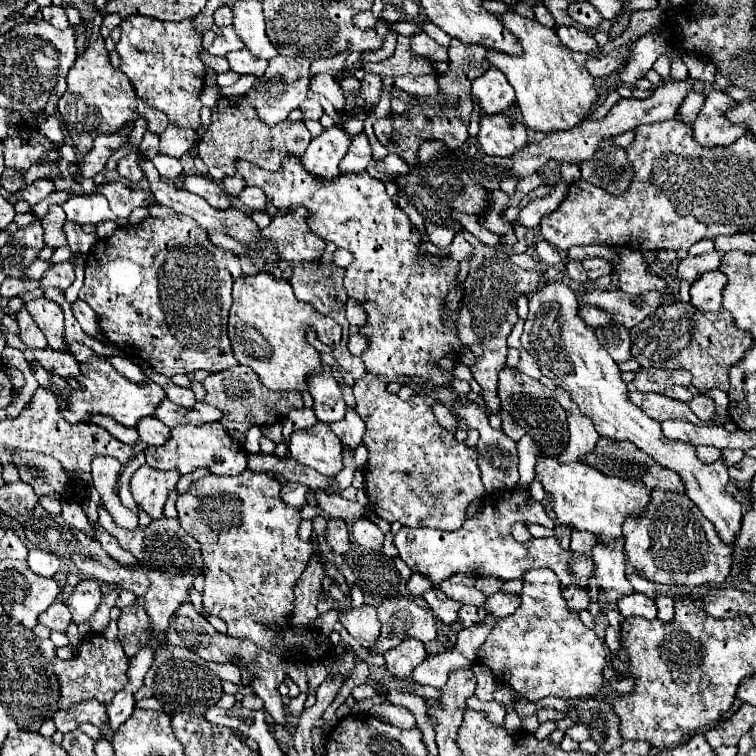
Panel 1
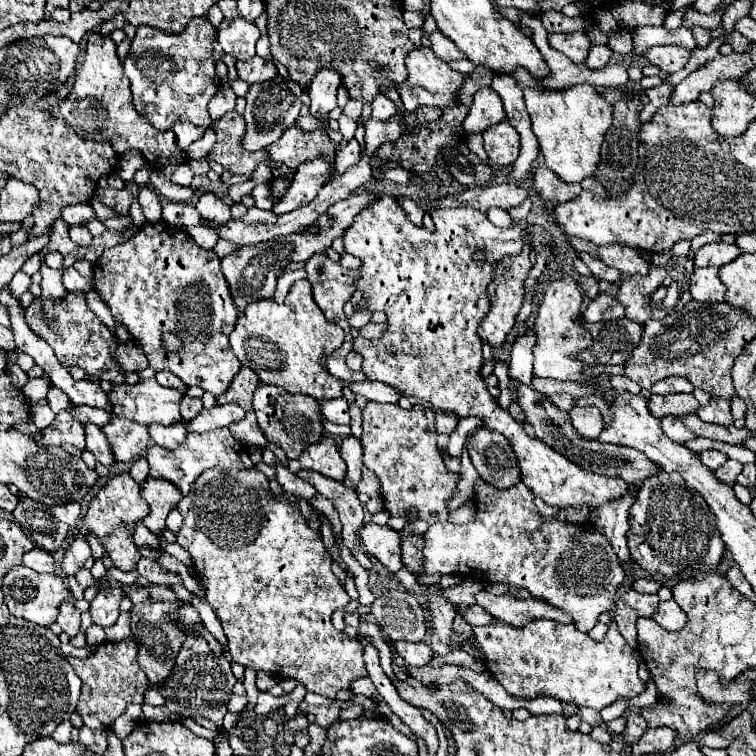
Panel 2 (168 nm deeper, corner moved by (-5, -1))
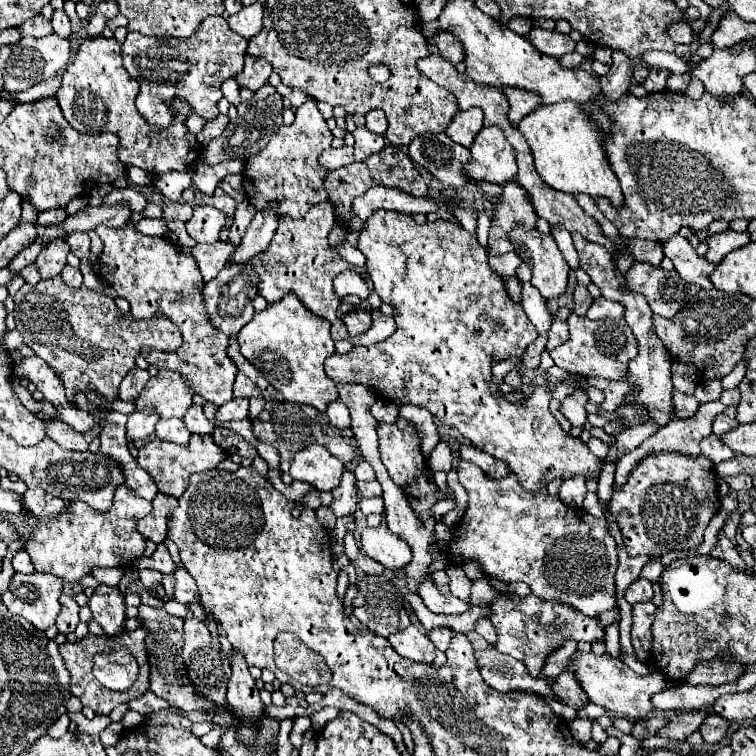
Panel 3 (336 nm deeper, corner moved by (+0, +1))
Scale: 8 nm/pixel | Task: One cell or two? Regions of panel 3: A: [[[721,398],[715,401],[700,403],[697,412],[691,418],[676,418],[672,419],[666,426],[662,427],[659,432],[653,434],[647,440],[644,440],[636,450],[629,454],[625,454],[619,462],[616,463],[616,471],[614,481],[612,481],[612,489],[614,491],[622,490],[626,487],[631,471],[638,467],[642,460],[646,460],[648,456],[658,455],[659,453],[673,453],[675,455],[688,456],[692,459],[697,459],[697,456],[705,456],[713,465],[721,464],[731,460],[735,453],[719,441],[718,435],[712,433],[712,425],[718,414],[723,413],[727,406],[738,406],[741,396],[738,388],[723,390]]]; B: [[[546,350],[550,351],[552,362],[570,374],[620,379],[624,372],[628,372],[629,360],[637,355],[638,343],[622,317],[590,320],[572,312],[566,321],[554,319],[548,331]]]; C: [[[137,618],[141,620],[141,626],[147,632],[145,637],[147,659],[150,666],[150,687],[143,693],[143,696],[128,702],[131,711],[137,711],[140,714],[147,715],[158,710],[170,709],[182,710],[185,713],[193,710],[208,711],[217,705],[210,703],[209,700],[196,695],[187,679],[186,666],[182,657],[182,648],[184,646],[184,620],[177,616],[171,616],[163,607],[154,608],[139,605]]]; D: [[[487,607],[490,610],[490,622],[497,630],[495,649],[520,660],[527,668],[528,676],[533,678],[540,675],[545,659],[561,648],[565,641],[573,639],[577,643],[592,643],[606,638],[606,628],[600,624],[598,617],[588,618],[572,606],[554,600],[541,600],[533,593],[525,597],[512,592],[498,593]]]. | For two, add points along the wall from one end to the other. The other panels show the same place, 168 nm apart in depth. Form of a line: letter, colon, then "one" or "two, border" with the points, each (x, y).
A: two, border (711, 434), (699, 441), (700, 454)
B: two, border (566, 320), (567, 338), (549, 350)
C: two, border (148, 690), (150, 689), (162, 697), (171, 707)
D: one

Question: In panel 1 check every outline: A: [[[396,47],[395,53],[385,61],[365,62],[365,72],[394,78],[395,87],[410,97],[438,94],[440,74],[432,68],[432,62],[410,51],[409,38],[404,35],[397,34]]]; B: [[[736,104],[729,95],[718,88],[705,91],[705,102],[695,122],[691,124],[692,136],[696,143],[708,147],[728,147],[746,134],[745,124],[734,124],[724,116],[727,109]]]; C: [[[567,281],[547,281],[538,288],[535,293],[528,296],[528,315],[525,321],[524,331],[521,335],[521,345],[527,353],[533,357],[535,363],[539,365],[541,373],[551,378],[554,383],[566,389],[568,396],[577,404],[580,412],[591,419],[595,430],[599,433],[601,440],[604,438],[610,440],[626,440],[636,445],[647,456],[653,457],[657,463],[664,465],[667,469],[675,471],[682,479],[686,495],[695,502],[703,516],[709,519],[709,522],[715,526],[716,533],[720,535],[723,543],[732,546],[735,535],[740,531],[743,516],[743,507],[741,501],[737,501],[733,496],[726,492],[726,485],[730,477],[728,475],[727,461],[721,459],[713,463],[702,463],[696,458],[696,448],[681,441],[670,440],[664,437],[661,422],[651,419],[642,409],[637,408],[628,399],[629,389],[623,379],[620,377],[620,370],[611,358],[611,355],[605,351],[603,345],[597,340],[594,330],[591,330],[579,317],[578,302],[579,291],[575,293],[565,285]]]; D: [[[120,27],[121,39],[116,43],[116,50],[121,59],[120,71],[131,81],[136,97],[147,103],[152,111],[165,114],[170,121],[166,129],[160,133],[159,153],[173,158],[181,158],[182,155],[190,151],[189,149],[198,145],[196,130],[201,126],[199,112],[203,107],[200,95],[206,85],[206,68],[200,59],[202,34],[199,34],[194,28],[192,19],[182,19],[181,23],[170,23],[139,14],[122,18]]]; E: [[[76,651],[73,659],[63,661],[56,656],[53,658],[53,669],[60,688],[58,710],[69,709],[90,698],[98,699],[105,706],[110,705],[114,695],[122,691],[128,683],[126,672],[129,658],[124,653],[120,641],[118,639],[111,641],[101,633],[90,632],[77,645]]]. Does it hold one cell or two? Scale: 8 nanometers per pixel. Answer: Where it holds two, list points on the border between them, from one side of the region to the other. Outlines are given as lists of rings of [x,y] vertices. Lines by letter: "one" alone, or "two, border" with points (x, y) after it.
A: two, border (436, 73), (407, 74), (394, 78)
B: one
C: one
D: two, border (170, 122), (183, 127), (195, 130)
E: one

